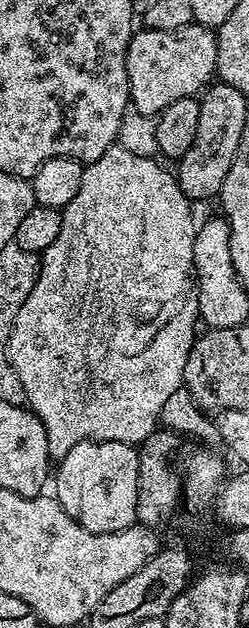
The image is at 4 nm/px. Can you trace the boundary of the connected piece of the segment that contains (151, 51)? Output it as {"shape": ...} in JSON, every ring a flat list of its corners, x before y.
{"shape":[[194,21,172,31,136,30,127,50,130,106,143,115,158,117,173,101,198,96,216,78,215,37,212,28]]}

